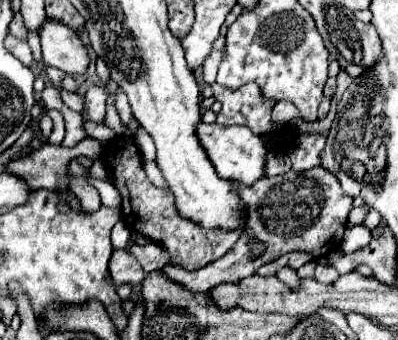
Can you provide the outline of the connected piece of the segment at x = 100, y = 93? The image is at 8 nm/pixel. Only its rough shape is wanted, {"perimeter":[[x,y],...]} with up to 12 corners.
{"perimeter":[[116,81],[86,91],[84,119],[104,123],[106,99],[118,91]]}

